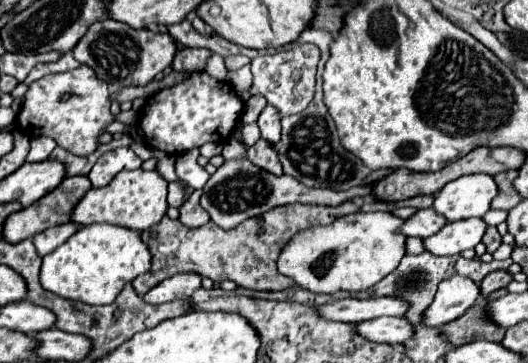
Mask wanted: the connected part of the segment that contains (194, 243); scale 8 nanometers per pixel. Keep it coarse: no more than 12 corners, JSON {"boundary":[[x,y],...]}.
{"boundary":[[294,203],[234,229],[164,217],[140,233],[142,297],[178,273],[252,291],[294,287],[276,271],[298,229],[360,211]]}

